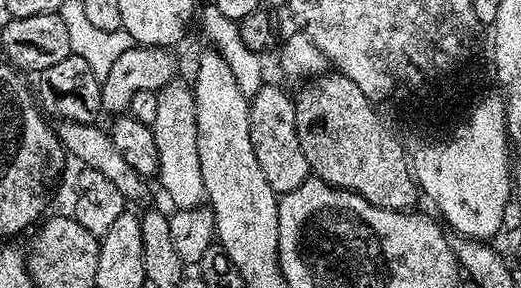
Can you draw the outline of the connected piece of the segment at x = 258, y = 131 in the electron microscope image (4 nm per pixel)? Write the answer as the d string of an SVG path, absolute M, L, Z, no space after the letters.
M263 82L262 87L250 99L250 136L256 161L264 173L264 181L272 185L274 194L281 197L292 193L312 172L300 149L300 137L296 133L296 109L294 99L286 96L276 84Z

